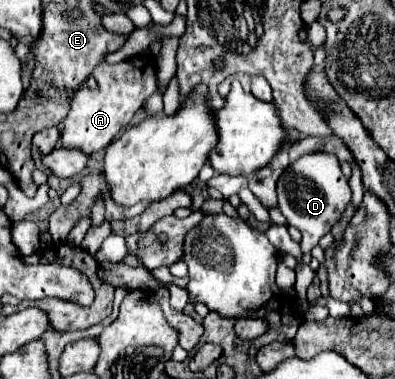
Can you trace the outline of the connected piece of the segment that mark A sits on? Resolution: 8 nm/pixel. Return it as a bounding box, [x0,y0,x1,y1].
[61,56,157,154]

